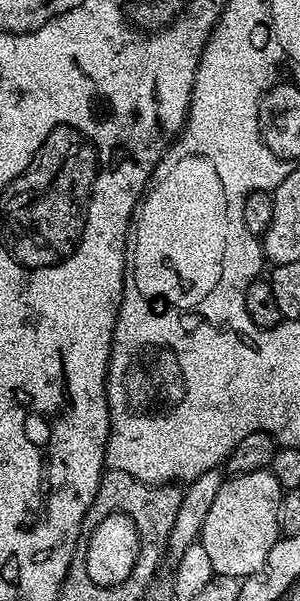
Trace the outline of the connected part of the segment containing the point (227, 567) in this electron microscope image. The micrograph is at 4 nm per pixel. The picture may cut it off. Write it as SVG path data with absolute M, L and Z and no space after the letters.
M268 470L229 476L221 483L211 510L207 510L199 537L203 550L207 550L207 555L211 557L214 573L244 578L264 569L267 554L271 554L282 535L279 526L282 495L279 482Z

